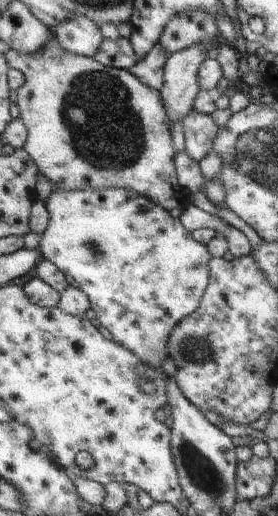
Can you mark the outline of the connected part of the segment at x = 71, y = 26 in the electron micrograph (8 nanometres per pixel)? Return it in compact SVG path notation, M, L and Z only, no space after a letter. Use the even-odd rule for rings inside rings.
M76 16L72 20L66 20L52 32L62 44L62 48L86 58L94 58L106 40L102 28L94 24L94 20L88 20L86 16Z

